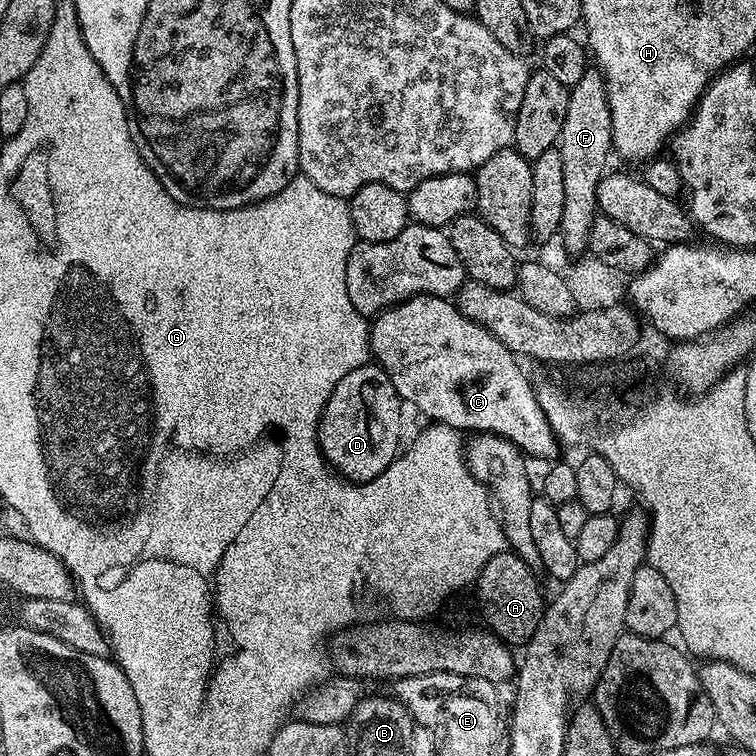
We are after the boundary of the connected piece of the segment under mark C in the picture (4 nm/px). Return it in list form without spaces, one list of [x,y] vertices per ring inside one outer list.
[[[411,296],[409,300],[404,300],[400,304],[393,304],[392,307],[384,309],[379,316],[371,321],[368,343],[375,363],[379,364],[383,368],[384,373],[390,378],[390,382],[394,386],[396,393],[400,395],[401,401],[405,405],[413,404],[422,415],[429,416],[427,418],[429,421],[457,428],[462,434],[476,433],[506,436],[512,443],[518,445],[521,452],[527,454],[529,457],[541,456],[544,462],[552,462],[559,457],[556,455],[562,451],[561,445],[558,443],[556,433],[550,426],[550,422],[546,418],[542,406],[538,406],[538,398],[536,397],[533,381],[531,379],[528,381],[527,374],[520,369],[521,361],[518,359],[516,353],[510,351],[501,340],[494,338],[494,334],[490,334],[490,330],[486,330],[478,322],[466,318],[466,314],[462,314],[451,299],[442,296]]]

